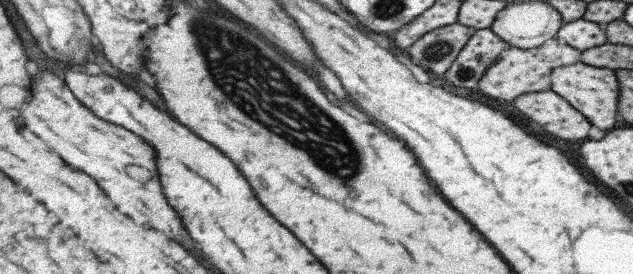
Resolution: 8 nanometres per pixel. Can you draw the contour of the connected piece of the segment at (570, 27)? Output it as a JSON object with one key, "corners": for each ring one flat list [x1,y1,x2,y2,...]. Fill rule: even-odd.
{"corners":[[582,17,570,22,562,22,556,31,556,38,564,40,568,46,578,48,578,50,586,50,586,48,592,48,592,46,606,42,603,26,584,20]]}

